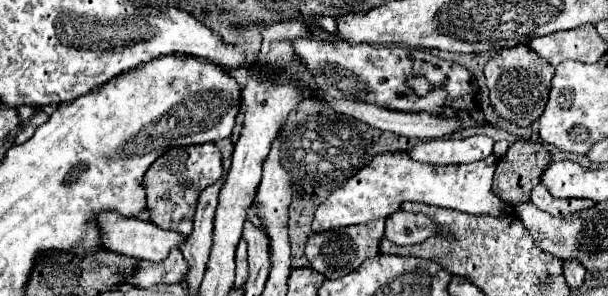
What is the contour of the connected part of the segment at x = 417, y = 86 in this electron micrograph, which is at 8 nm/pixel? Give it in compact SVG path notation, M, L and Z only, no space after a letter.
M413 76L407 80L407 84L415 96L427 96L427 92L431 92L435 88L425 76Z

